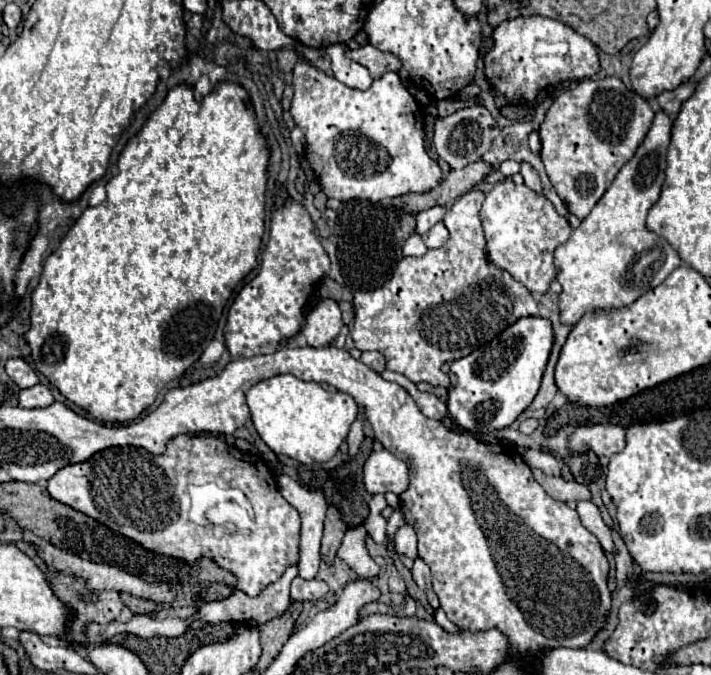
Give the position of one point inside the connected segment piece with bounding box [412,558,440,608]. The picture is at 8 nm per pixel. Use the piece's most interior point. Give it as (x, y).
(421, 572)

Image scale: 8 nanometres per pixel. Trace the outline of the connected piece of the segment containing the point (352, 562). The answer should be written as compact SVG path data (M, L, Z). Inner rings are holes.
M354 526L346 532L342 546L337 550L337 557L346 562L360 578L374 578L378 576L378 564L370 558L364 538L366 538L366 530L364 526Z

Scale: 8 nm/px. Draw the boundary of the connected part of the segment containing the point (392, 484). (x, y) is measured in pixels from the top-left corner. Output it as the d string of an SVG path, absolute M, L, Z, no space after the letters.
M388 450L372 452L364 462L364 488L370 494L400 494L408 486L408 466Z

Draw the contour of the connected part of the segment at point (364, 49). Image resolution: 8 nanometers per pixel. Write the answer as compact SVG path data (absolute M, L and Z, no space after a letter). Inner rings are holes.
M364 44L358 50L352 50L346 46L346 56L352 58L354 62L366 66L374 78L380 78L388 70L398 72L402 68L402 64L398 62L398 58L394 58L394 54L382 52L382 50L374 48L372 44Z

